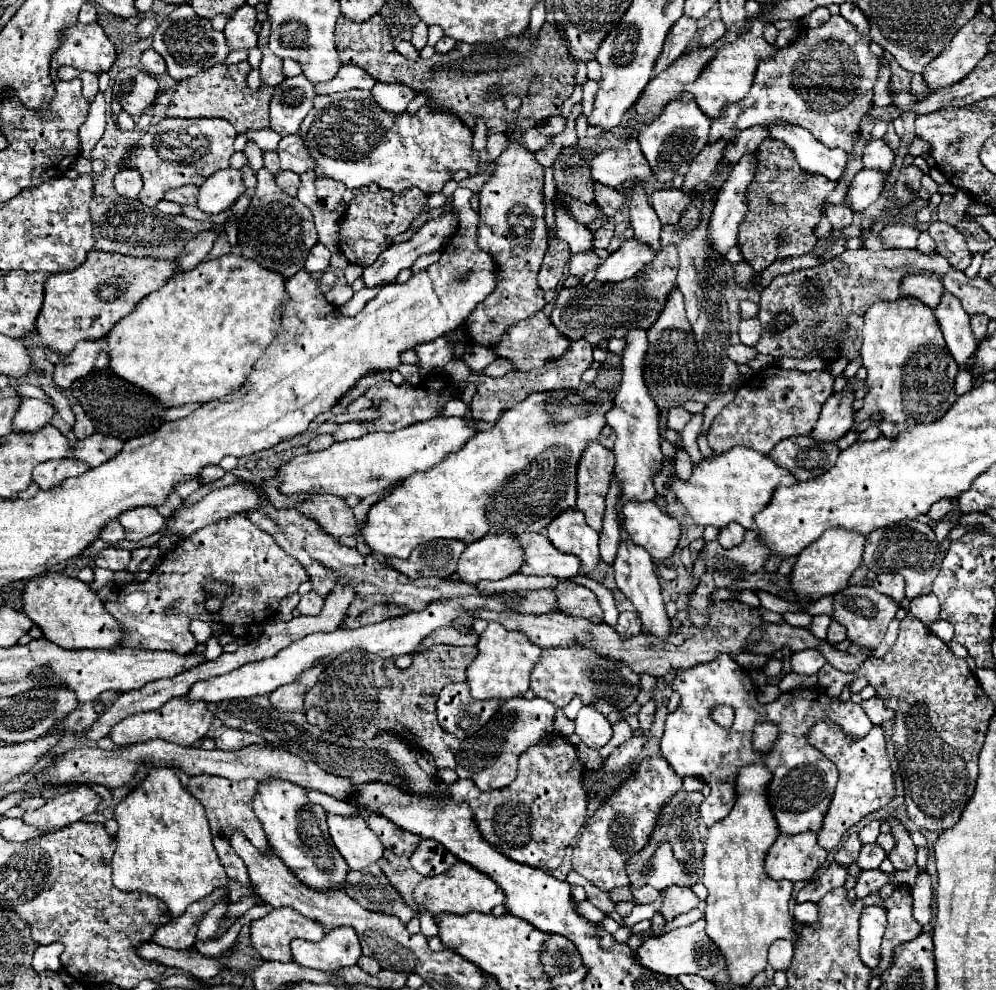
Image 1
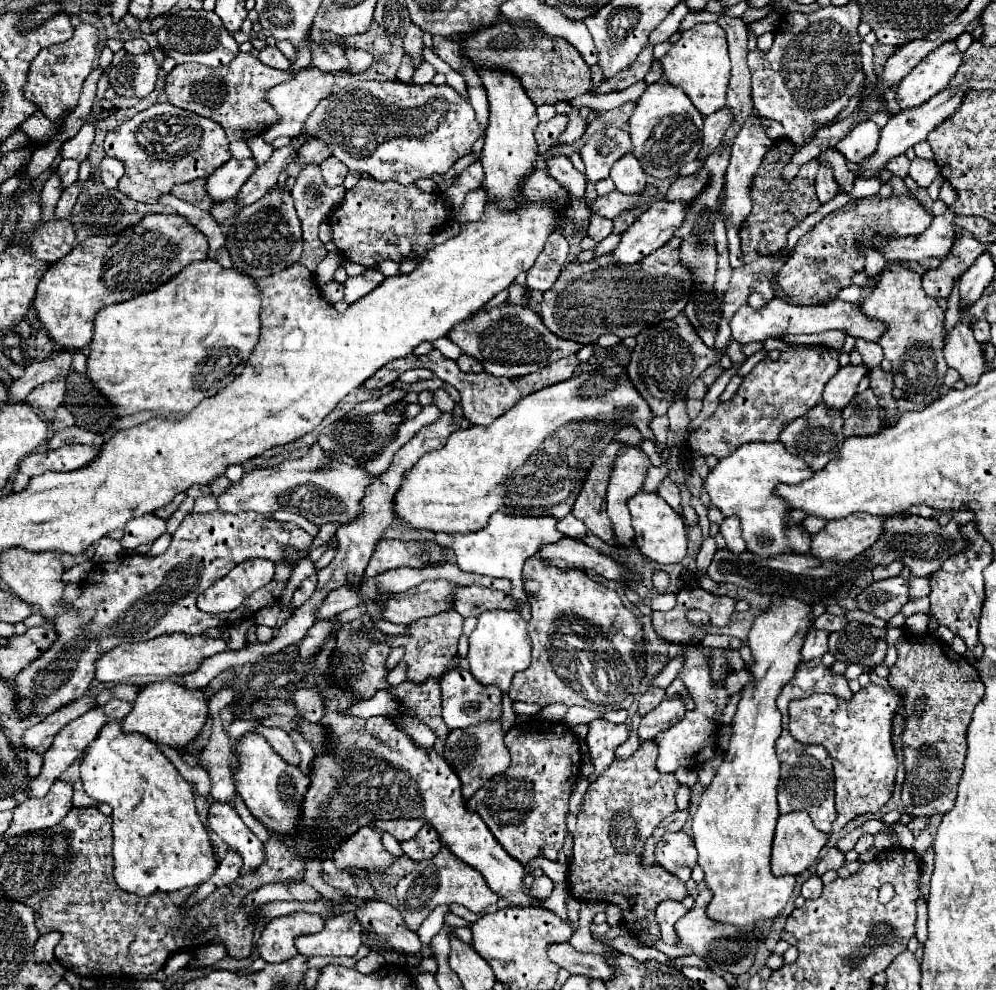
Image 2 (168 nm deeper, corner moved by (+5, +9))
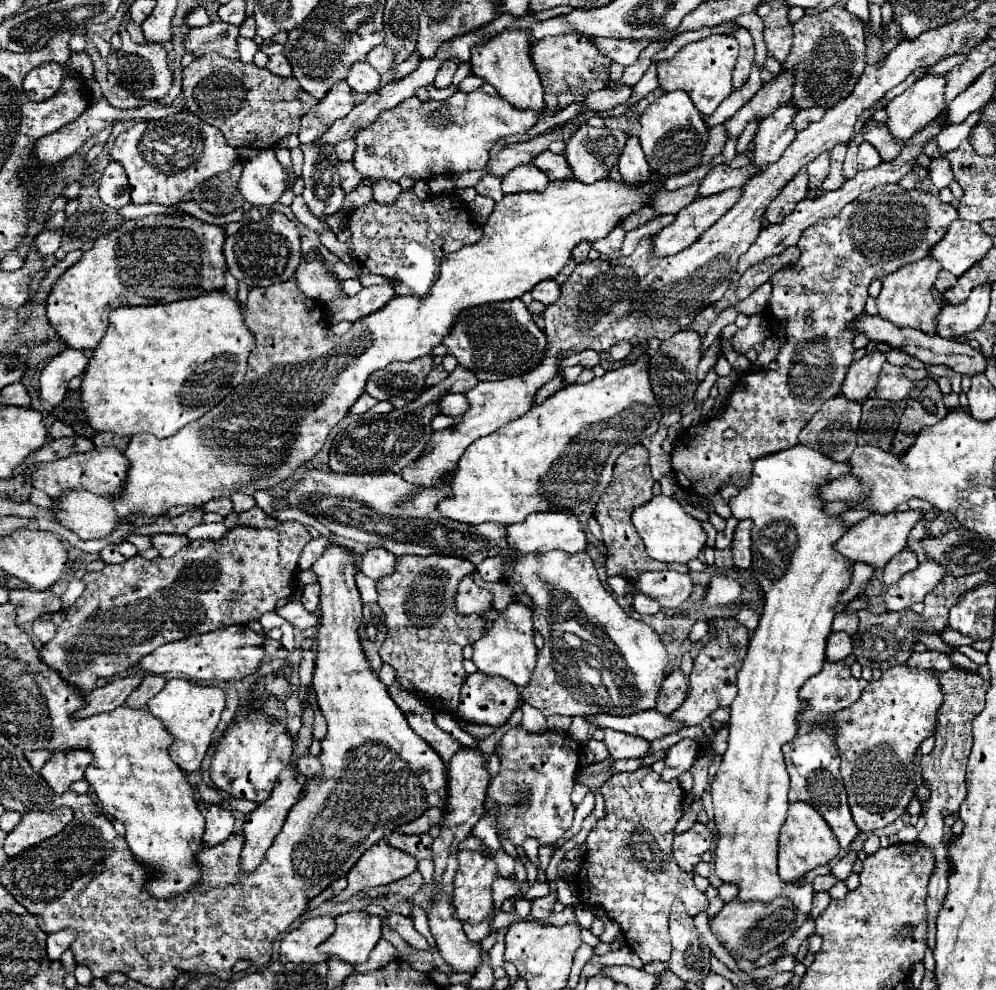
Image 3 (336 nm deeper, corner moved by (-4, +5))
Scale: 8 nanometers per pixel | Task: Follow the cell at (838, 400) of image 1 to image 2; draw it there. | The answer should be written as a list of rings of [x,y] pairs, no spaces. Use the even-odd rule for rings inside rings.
[[[845,365],[841,367],[825,385],[823,391],[823,399],[829,403],[829,407],[837,407],[843,409],[853,395],[857,393],[857,385],[859,381],[867,375],[867,367],[865,365]]]

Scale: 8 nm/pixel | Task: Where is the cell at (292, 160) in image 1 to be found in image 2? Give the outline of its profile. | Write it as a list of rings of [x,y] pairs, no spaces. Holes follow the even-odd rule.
[[[311,139],[309,143],[303,143],[301,145],[301,151],[295,159],[297,165],[301,163],[323,163],[327,157],[331,157],[331,151],[327,147],[327,143],[323,143],[321,139]]]

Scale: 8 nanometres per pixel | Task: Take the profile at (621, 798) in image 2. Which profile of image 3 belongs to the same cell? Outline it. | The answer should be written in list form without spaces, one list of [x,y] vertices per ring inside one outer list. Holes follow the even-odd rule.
[[[642,767],[634,773],[614,773],[602,787],[606,815],[598,819],[588,833],[586,857],[582,861],[580,873],[576,875],[576,891],[582,903],[600,905],[606,909],[612,921],[622,929],[626,943],[640,955],[644,963],[668,961],[670,959],[670,939],[668,939],[668,915],[674,901],[680,901],[688,915],[696,915],[708,909],[708,897],[694,887],[692,875],[686,875],[672,857],[672,829],[682,817],[684,791],[678,781],[662,781],[652,767]]]

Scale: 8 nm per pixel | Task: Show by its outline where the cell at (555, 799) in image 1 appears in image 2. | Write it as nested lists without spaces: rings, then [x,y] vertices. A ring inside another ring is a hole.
[[[531,721],[511,727],[505,745],[511,753],[511,765],[477,791],[467,801],[467,809],[485,821],[501,847],[521,865],[539,855],[557,861],[565,841],[569,795],[581,769],[579,741],[563,723]]]

